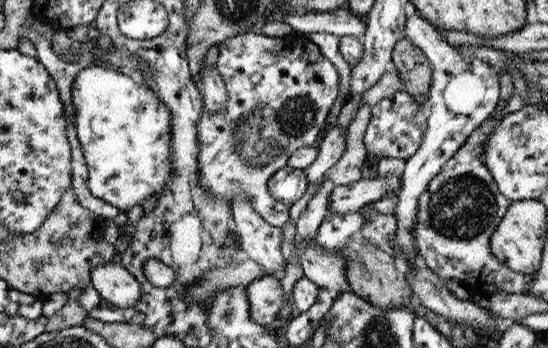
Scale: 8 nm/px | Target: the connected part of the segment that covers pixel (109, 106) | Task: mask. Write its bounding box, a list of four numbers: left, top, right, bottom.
[72,67,172,212]

